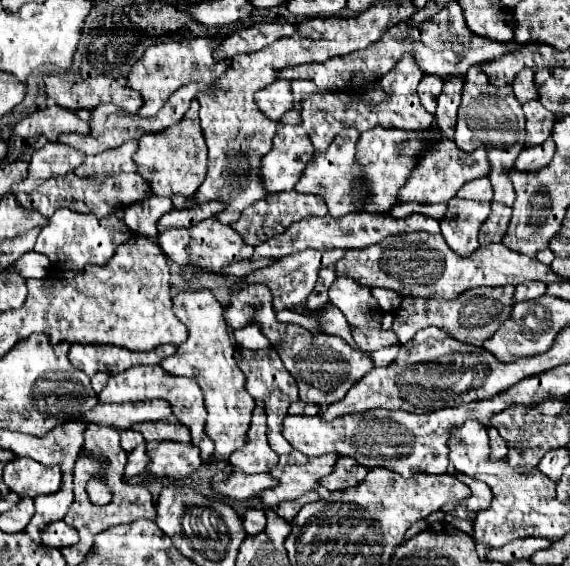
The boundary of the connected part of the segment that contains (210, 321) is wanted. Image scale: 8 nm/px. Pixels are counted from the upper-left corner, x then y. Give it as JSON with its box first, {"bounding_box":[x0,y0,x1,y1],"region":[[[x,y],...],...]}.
{"bounding_box":[161,289,255,461],"region":[[[209,289],[183,291],[173,297],[173,311],[177,319],[187,327],[189,337],[181,343],[175,355],[161,361],[161,367],[171,375],[193,377],[205,393],[207,423],[205,433],[215,443],[213,461],[227,461],[237,447],[245,445],[245,433],[249,431],[249,419],[255,407],[255,401],[245,391],[245,379],[237,361],[233,359],[233,343],[227,331],[227,325],[221,317],[223,307]]]}

